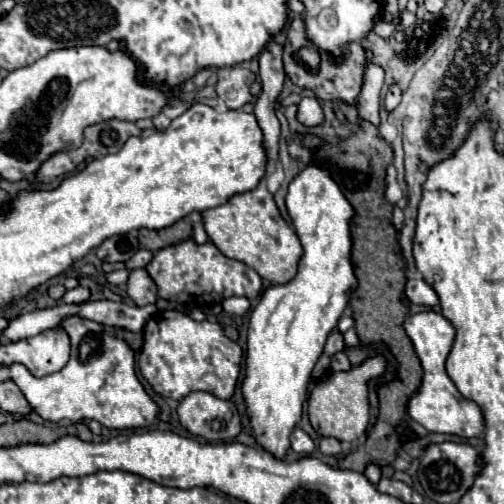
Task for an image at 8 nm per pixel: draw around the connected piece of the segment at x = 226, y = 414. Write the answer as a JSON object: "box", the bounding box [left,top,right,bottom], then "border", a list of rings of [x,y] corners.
{"box":[178,392,244,442],"border":[[[208,392],[188,394],[178,406],[178,416],[188,432],[202,436],[208,442],[234,440],[244,428],[234,402],[216,398]]]}

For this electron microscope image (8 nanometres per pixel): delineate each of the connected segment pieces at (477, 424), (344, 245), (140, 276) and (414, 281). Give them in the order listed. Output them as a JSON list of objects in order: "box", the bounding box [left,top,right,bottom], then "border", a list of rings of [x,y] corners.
[{"box":[404,310,484,438],"border":[[[428,310],[420,314],[410,314],[404,322],[406,334],[410,336],[414,350],[418,354],[420,350],[420,362],[424,368],[424,378],[420,390],[410,398],[408,402],[408,414],[412,420],[422,424],[430,432],[444,432],[444,434],[456,434],[462,438],[472,438],[480,436],[484,432],[484,414],[480,406],[476,406],[472,400],[466,400],[454,386],[452,378],[446,372],[446,356],[452,348],[456,328],[448,318],[442,314]]]},{"box":[242,164,358,458],"border":[[[320,164],[304,166],[288,186],[286,208],[304,252],[296,278],[288,284],[270,286],[252,310],[246,378],[242,382],[242,394],[256,440],[276,458],[284,458],[290,448],[290,432],[300,422],[312,368],[324,350],[328,334],[336,328],[348,306],[352,288],[358,286],[350,258],[350,222],[354,210],[332,178],[332,172]]]},{"box":[128,268,158,306],"border":[[[144,268],[130,272],[128,296],[134,300],[136,306],[146,306],[146,304],[156,302],[156,298],[158,298],[156,282],[152,282],[152,278],[148,278],[148,272]]]},{"box":[406,278,438,306],"border":[[[410,278],[406,282],[406,296],[414,304],[424,304],[424,306],[438,304],[438,294],[424,278]]]}]

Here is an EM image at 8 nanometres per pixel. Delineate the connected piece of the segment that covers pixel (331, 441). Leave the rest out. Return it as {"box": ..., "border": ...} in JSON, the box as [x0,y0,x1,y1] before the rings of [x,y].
{"box":[318,438,342,456],"border":[[[322,438],[318,448],[320,448],[320,452],[326,454],[326,456],[336,456],[336,454],[342,452],[342,446],[340,446],[340,442],[338,442],[336,438]]]}

